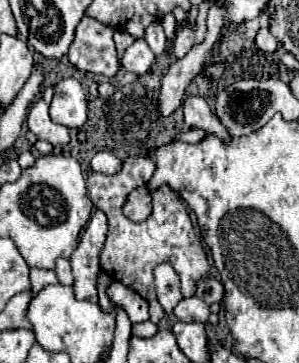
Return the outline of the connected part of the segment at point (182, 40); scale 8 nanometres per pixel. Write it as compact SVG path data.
M183 27L183 29L177 33L175 47L173 47L173 51L171 51L173 59L181 59L193 45L195 45L195 31L193 31L193 27Z

